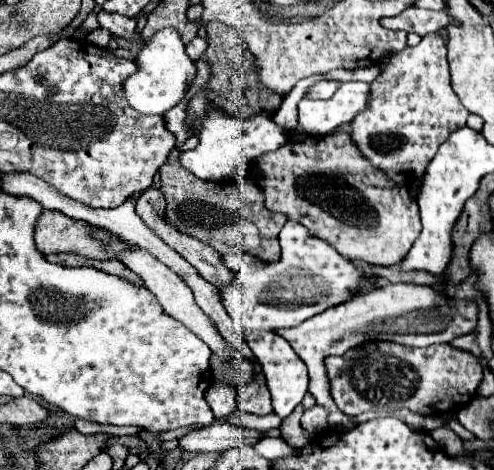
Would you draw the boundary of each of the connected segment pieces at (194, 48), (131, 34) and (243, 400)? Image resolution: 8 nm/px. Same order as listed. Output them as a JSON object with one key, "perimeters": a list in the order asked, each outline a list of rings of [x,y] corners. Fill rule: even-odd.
{"perimeters":[[[[207,36],[193,38],[193,40],[187,44],[187,56],[189,56],[191,60],[199,60],[199,58],[205,54],[207,44],[209,44],[209,38],[207,38]]],[[[99,10],[97,12],[97,20],[99,20],[101,28],[109,30],[115,36],[123,36],[123,38],[127,38],[131,42],[139,38],[139,34],[135,34],[137,20],[133,20],[133,18],[125,18],[121,14],[109,14],[105,10]]],[[[255,366],[255,380],[239,388],[237,406],[241,412],[251,412],[257,416],[265,416],[273,412],[271,396],[269,396],[269,390],[265,388],[265,378],[259,366]]]]}

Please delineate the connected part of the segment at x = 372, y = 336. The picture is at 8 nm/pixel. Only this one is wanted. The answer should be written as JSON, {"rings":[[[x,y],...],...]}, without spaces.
{"rings":[[[387,284],[373,292],[351,298],[349,302],[337,304],[293,328],[279,330],[279,334],[291,344],[291,348],[301,356],[309,368],[309,392],[315,396],[317,404],[329,410],[329,426],[339,430],[351,430],[355,422],[351,416],[337,410],[331,394],[329,380],[323,366],[325,356],[345,354],[349,348],[363,344],[365,340],[389,340],[413,348],[425,348],[437,342],[451,342],[457,336],[469,334],[477,322],[477,304],[467,300],[455,300],[443,296],[431,286],[415,284]]]}

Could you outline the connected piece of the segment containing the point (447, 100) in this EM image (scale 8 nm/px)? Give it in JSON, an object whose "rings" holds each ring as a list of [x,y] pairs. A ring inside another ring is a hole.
{"rings":[[[427,34],[417,46],[395,54],[391,64],[371,82],[367,110],[351,122],[349,134],[355,146],[373,166],[385,170],[385,176],[395,184],[419,180],[437,154],[439,144],[453,130],[465,126],[467,110],[451,88],[445,56],[445,40],[439,34]]]}

